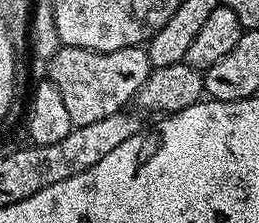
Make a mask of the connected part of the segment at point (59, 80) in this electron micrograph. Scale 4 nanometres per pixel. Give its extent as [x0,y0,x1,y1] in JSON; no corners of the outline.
[46,45,153,127]

